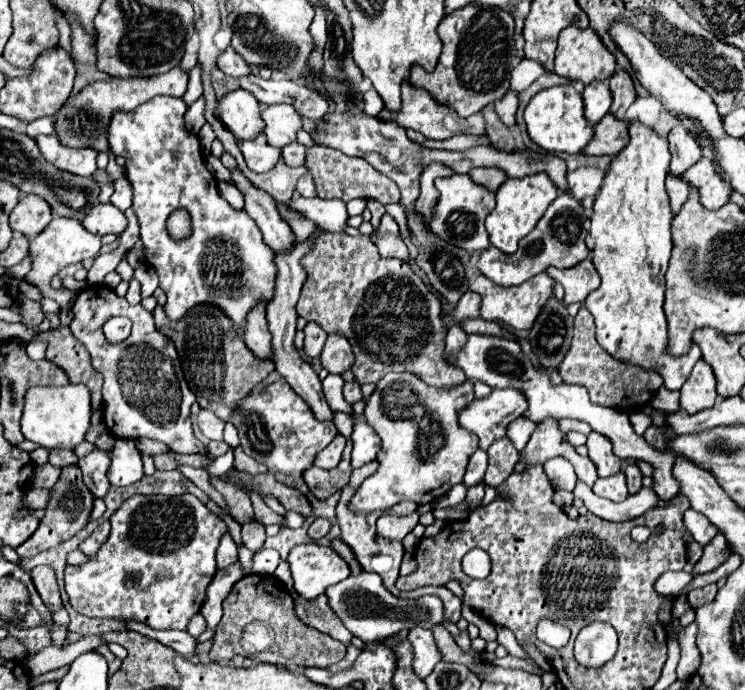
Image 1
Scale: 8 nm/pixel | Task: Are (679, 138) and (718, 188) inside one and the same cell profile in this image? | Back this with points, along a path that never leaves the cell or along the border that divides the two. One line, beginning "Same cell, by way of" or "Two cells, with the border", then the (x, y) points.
Two cells, with the border (682, 175), (688, 168), (699, 162), (705, 153)

